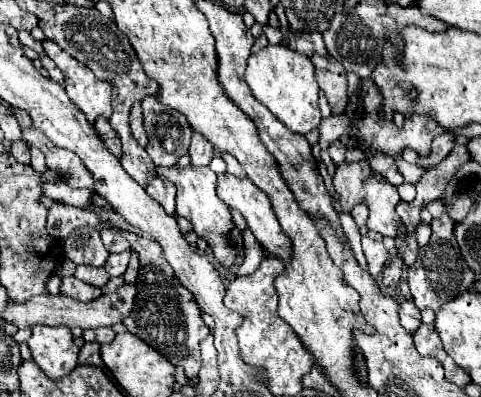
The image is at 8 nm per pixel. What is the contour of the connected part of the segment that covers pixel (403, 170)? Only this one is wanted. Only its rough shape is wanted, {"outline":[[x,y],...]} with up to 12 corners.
{"outline":[[395,160],[404,181],[415,185],[425,170],[407,163]]}

